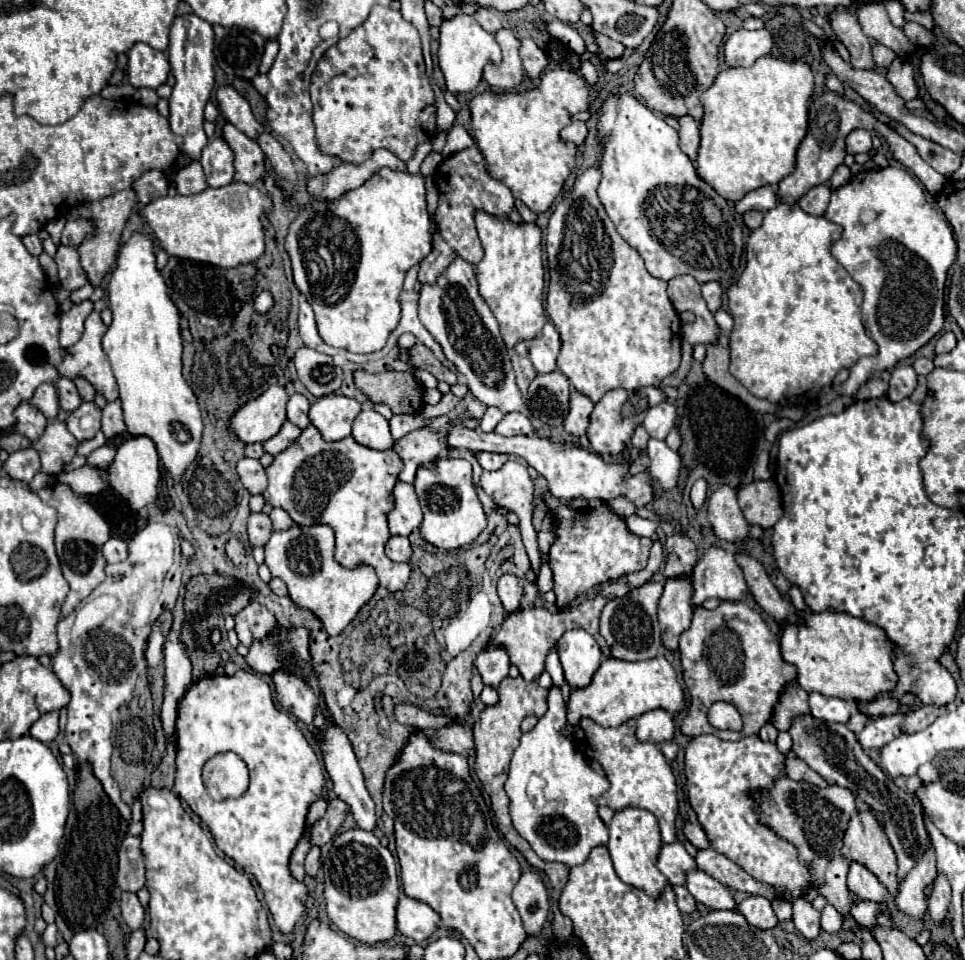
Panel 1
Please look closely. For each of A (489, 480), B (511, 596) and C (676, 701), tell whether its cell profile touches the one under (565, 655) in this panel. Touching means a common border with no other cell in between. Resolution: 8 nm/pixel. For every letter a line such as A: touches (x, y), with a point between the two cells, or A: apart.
A: apart
B: apart
C: touches (591, 678)

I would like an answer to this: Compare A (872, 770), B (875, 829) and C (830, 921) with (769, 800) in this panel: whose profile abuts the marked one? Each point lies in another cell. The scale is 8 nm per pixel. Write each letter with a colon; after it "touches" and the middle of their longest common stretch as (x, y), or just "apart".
A: touches (849, 789)
B: touches (841, 838)
C: touches (838, 912)

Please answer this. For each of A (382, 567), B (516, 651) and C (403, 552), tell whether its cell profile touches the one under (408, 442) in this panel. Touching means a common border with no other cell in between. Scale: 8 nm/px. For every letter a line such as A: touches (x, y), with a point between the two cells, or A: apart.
A: touches (400, 460)
B: apart
C: apart

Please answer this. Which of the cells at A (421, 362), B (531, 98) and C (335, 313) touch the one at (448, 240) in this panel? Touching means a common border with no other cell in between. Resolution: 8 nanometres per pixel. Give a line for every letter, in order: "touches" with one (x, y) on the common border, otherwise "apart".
A: apart
B: touches (492, 175)
C: touches (430, 250)

